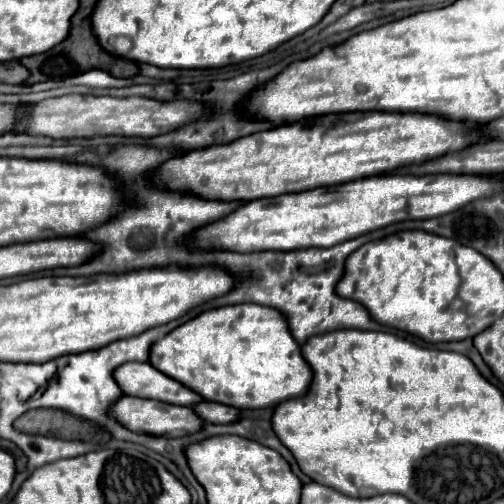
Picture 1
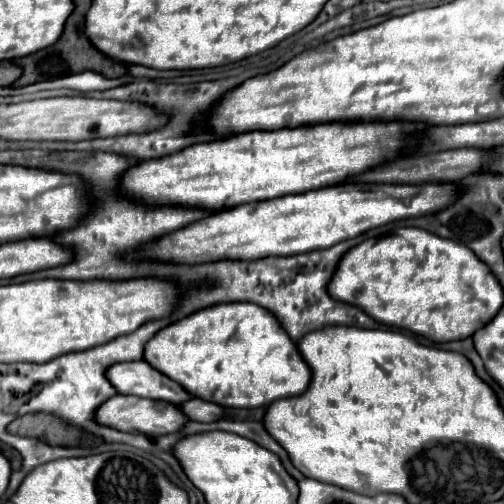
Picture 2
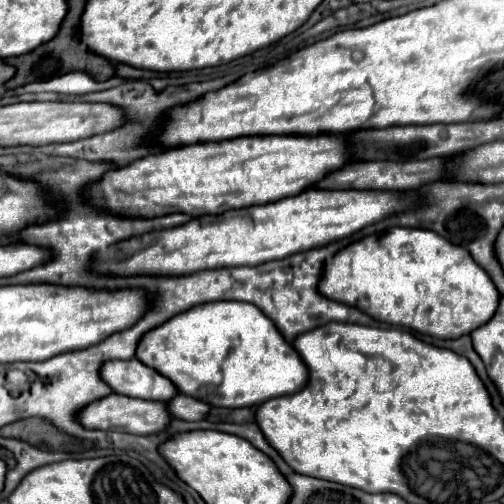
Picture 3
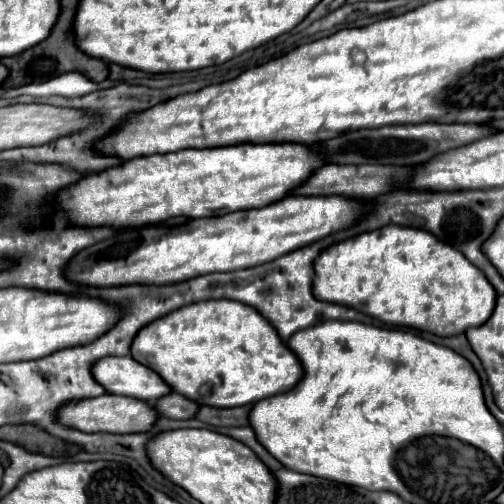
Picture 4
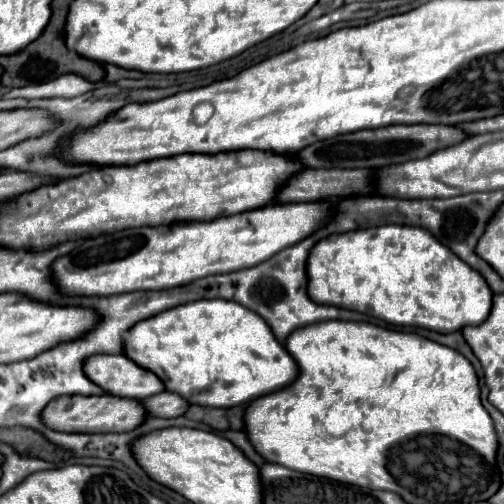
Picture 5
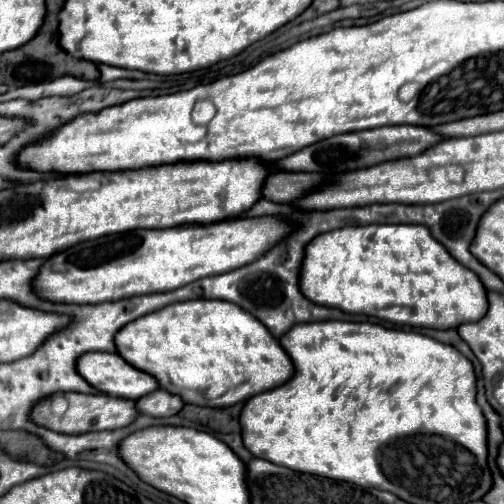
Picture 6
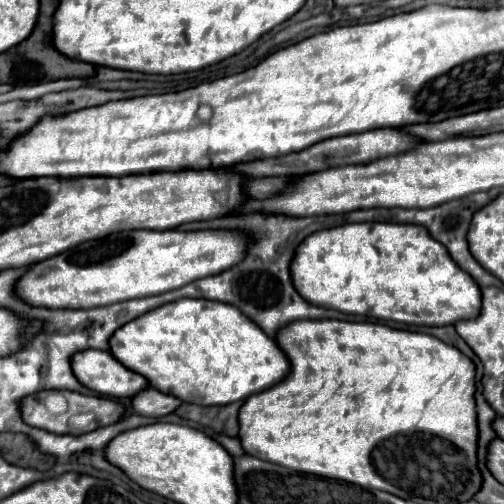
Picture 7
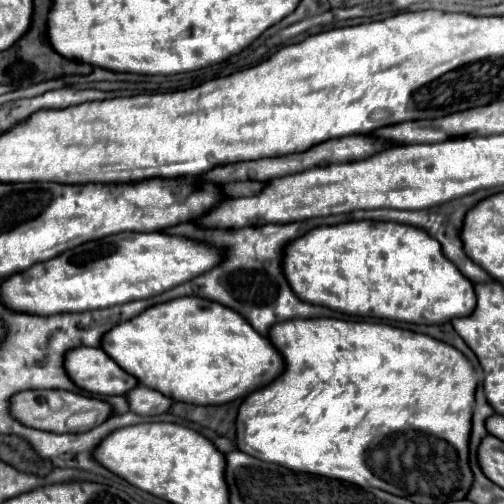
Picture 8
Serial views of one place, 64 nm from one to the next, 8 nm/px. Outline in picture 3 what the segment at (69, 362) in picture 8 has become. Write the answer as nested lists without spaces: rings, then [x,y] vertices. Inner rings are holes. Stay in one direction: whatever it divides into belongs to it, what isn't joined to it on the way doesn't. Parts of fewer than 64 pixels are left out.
[[[108,360],[100,368],[100,378],[116,394],[178,394],[176,386],[140,360]]]

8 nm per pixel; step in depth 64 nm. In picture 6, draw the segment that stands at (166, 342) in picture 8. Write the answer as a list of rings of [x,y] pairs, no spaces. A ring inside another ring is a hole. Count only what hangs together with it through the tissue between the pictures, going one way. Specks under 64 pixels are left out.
[[[186,300],[150,312],[132,324],[126,324],[116,334],[116,352],[134,368],[148,372],[156,378],[158,386],[170,394],[180,396],[188,404],[224,408],[248,398],[282,386],[294,374],[290,356],[278,344],[276,338],[268,336],[268,330],[246,310],[224,300]]]

